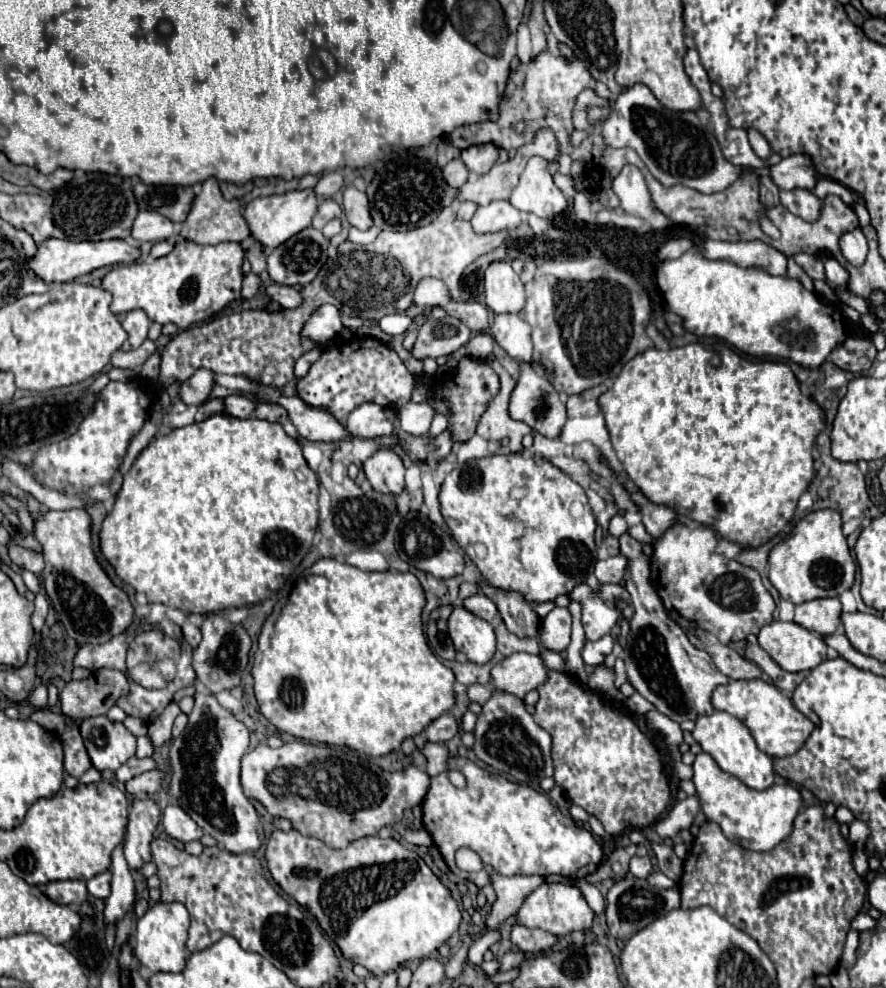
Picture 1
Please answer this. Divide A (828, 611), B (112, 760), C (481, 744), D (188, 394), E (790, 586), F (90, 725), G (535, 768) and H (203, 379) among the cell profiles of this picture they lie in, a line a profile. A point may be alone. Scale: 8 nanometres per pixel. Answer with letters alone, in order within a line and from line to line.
A
B F
C G
D H
E

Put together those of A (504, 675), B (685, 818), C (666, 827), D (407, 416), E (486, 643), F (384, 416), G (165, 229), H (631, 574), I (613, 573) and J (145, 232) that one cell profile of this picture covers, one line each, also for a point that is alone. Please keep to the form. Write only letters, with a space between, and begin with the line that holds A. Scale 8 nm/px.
A
B C
D
E
F
G J
H
I

